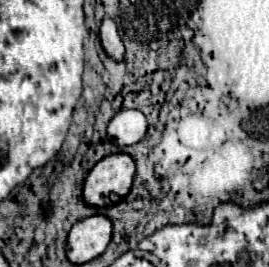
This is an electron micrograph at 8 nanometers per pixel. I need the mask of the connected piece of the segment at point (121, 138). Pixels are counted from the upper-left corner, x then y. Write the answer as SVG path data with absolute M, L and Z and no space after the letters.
M120 110L108 122L108 140L116 146L132 146L146 134L146 118L140 110Z

